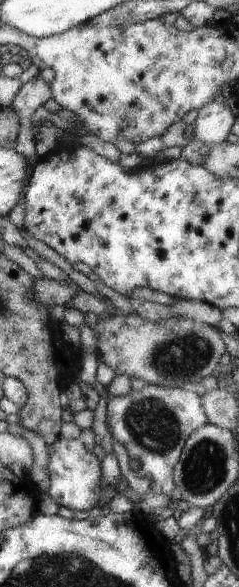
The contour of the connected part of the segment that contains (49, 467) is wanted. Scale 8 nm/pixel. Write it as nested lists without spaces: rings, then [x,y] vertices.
[[[58,437],[46,447],[48,462],[46,462],[46,474],[48,474],[48,488],[46,494],[58,504],[72,511],[93,510],[96,511],[100,490],[104,488],[100,482],[101,461],[96,458],[94,452],[88,452],[79,439],[64,439]]]

